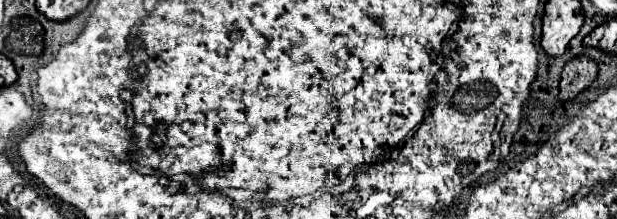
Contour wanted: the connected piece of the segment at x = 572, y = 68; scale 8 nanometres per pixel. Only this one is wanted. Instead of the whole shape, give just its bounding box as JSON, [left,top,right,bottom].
[559,55,597,101]

